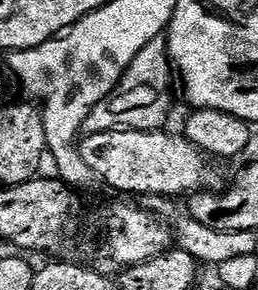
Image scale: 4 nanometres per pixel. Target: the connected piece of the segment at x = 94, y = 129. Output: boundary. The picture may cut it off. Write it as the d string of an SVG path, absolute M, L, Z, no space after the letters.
M161 35L150 39L150 43L146 43L146 47L142 47L142 51L136 56L134 63L130 63L124 70L116 90L106 99L102 99L102 103L98 103L98 107L94 107L94 111L90 111L90 115L86 115L83 132L90 134L115 129L163 130L167 126L164 124L168 121L168 112L172 109L172 77L174 81L174 66L172 58L168 56L167 36Z

